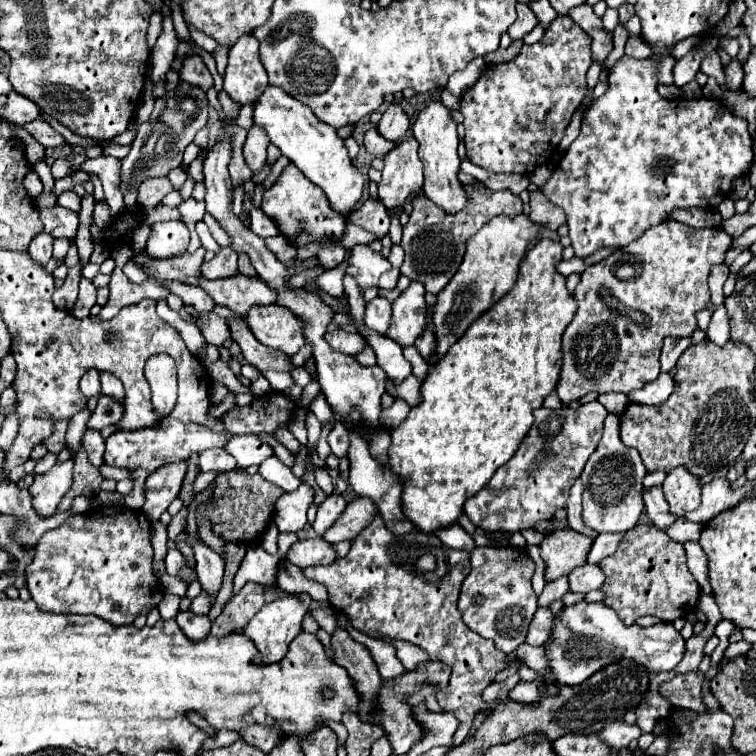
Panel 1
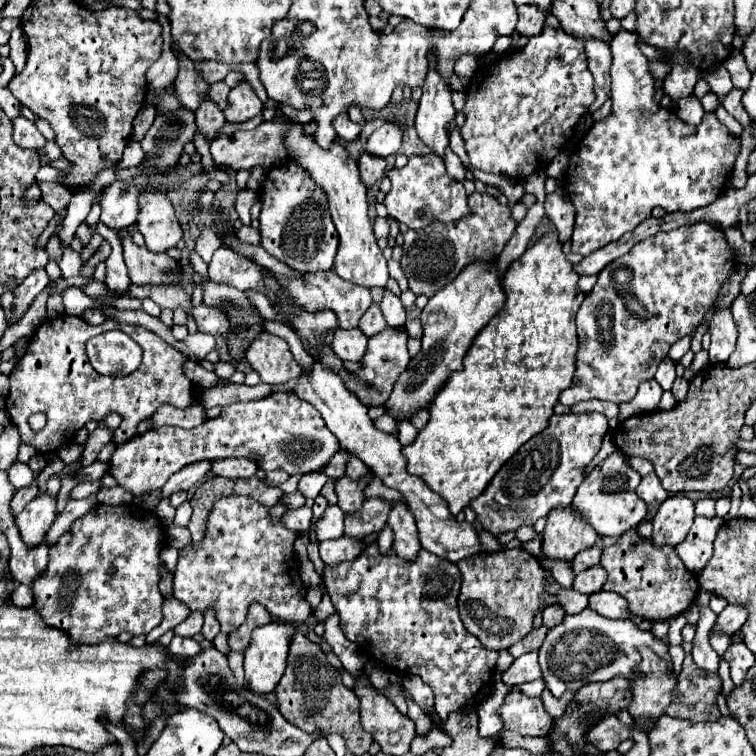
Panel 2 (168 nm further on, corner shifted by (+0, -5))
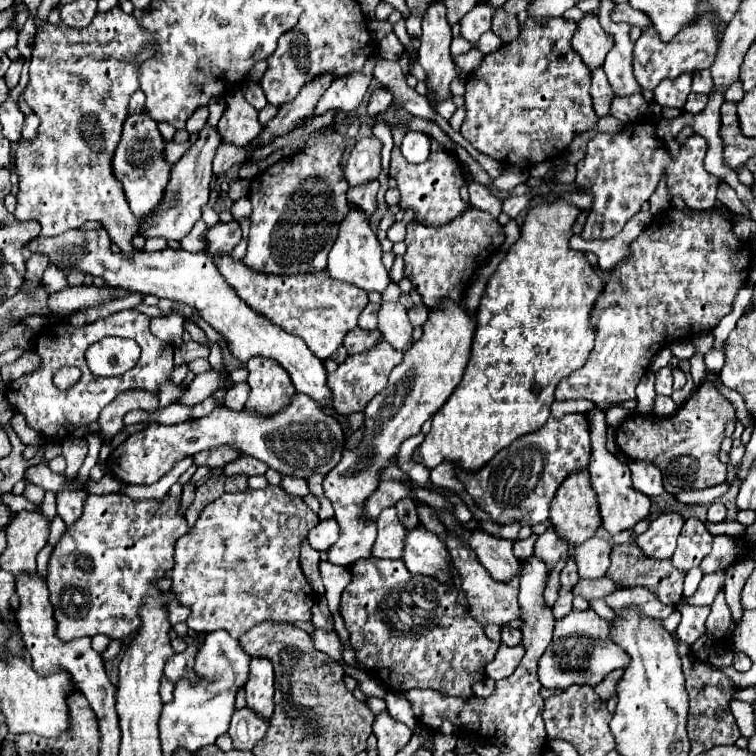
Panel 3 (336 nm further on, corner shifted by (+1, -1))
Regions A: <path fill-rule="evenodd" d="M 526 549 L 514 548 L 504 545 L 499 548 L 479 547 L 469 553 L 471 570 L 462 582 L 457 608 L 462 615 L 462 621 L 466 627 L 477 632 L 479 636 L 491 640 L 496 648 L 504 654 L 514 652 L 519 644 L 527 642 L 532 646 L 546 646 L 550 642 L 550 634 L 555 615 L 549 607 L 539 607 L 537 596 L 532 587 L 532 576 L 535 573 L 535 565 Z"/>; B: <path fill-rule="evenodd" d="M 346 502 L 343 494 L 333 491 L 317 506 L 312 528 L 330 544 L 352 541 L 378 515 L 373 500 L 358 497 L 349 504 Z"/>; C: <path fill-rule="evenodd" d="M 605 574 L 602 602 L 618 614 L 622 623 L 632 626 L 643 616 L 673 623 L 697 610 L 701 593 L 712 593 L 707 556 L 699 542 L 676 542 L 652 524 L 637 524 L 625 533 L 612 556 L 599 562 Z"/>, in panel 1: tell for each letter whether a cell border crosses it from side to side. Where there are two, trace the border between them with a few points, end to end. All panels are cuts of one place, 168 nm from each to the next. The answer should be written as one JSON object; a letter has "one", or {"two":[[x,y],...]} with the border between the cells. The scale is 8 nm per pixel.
{"A":{"two":[[538,606],[527,628],[525,641]]},"B":{"two":[[347,504],[336,520],[323,536]]},"C":{"two":[[684,544],[683,548],[688,570],[693,575],[701,592]]}}

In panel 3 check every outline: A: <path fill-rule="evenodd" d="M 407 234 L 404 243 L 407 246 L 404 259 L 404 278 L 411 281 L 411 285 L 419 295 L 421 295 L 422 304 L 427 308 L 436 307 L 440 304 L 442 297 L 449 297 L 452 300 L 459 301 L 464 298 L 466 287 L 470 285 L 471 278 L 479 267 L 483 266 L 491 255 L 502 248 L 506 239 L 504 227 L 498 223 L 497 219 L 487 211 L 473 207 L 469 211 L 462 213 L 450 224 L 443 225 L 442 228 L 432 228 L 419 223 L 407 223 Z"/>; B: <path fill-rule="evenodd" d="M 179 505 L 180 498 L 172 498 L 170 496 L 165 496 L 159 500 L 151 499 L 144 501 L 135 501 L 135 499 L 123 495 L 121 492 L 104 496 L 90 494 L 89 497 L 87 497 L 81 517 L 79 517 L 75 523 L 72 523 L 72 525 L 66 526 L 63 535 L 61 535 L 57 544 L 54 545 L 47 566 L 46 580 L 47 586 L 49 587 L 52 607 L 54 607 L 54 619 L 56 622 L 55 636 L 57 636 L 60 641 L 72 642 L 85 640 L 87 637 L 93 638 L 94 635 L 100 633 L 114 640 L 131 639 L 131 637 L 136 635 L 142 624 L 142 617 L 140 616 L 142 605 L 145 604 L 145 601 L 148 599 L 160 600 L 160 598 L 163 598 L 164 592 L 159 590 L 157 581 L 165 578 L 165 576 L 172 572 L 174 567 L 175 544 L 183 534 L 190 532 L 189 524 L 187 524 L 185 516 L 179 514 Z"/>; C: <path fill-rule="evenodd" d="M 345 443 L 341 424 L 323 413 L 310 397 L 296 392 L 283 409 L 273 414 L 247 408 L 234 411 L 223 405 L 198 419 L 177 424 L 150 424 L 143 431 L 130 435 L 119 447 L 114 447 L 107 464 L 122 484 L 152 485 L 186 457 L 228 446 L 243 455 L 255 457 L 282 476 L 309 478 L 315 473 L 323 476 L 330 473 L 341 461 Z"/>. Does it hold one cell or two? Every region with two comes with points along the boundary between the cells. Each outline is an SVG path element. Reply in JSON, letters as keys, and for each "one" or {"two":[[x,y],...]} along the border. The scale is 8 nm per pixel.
{"A":"one","B":"one","C":"one"}

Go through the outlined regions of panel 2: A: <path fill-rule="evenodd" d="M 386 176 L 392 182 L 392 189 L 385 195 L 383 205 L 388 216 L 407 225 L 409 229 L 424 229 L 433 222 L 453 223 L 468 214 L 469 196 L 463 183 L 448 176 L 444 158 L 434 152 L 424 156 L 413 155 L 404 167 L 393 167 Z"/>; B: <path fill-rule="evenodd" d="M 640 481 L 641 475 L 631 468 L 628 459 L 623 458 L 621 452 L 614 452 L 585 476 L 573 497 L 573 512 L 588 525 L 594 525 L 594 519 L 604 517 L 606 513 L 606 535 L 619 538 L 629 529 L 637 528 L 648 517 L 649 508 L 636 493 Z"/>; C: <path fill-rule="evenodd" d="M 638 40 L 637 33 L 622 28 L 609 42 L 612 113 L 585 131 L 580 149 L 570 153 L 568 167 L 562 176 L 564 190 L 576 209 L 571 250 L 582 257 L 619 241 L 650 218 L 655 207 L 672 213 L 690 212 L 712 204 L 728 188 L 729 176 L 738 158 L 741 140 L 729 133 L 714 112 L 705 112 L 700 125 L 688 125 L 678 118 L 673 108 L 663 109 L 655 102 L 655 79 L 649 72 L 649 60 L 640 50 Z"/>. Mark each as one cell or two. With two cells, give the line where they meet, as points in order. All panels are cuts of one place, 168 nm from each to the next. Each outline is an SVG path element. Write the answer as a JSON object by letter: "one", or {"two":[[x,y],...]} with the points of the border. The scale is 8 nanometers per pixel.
{"A":"one","B":"one","C":"one"}

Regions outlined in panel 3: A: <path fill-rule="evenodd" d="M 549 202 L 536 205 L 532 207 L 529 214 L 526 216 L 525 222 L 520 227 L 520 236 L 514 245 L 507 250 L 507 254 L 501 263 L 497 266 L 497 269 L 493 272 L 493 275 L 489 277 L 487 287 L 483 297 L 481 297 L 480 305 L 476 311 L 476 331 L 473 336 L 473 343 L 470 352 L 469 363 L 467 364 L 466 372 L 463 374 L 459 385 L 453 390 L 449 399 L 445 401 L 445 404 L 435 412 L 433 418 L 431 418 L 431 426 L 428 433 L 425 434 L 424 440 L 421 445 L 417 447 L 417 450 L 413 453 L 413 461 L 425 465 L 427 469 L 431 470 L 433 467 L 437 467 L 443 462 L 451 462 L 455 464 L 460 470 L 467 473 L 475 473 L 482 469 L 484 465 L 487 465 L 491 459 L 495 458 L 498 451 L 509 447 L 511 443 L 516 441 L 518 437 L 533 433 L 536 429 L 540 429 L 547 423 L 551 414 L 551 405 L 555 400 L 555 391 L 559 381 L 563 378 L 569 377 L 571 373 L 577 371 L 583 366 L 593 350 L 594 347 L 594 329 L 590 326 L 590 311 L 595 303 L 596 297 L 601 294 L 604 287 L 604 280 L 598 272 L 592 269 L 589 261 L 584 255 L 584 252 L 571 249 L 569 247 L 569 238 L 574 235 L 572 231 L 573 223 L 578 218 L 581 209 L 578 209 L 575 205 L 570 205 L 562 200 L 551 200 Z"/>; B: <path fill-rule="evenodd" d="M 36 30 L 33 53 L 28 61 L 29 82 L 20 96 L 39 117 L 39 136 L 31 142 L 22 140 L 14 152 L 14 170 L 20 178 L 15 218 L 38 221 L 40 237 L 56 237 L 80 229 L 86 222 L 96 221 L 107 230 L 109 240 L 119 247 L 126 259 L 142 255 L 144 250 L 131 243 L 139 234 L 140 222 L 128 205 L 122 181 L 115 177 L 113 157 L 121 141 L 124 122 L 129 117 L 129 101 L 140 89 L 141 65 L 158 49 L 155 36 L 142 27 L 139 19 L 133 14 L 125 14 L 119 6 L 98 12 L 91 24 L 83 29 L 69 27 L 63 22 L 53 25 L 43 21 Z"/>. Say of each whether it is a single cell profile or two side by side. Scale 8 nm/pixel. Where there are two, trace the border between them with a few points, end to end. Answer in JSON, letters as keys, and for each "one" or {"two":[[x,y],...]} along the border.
{"A":"one","B":"one"}

